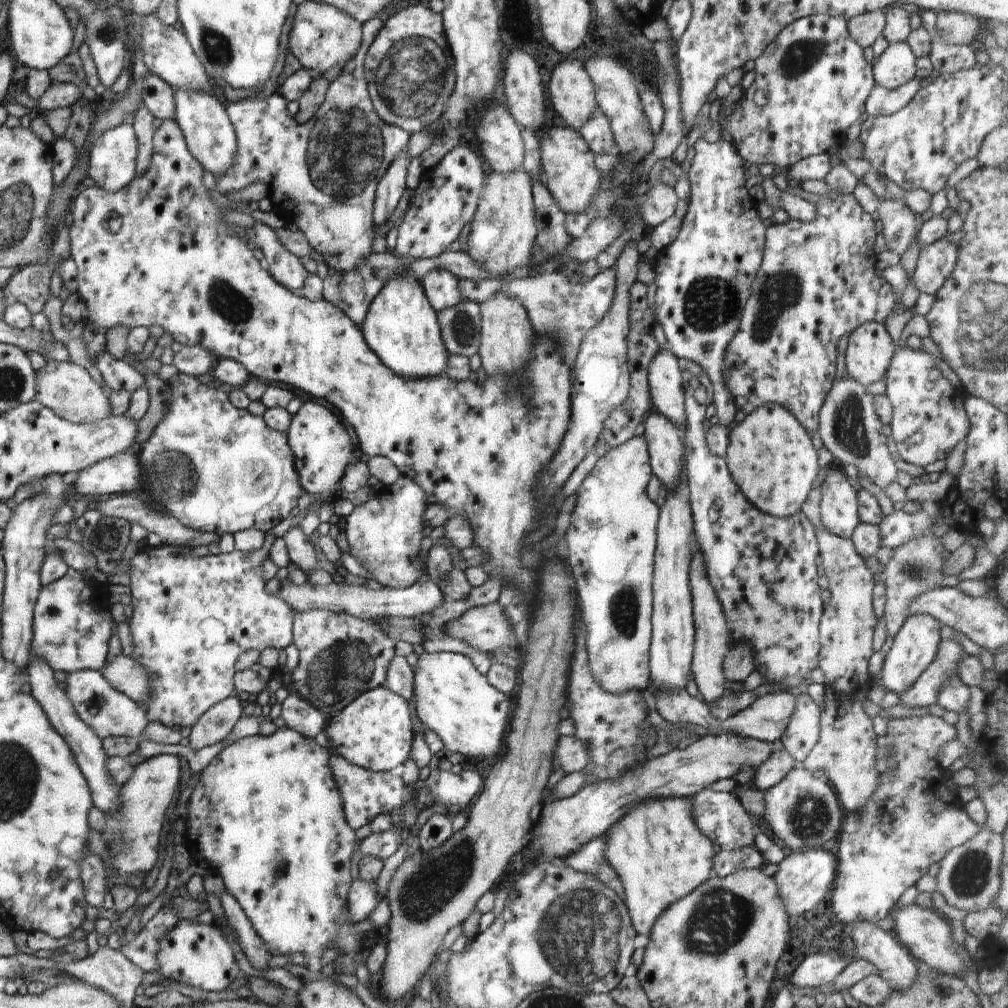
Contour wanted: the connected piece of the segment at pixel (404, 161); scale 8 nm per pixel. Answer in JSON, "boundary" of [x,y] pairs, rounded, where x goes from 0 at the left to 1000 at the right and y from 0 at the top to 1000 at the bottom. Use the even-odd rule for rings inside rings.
{"boundary":[[[399,149],[375,181],[370,204],[372,224],[381,224],[385,220],[387,212],[395,204],[395,200],[403,188],[403,174],[407,160],[404,149]]]}

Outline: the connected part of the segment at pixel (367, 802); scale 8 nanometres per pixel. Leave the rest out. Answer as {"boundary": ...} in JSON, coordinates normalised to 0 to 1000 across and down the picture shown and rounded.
{"boundary":[[[330,748],[326,754],[329,770],[335,779],[341,812],[343,817],[349,823],[355,823],[362,817],[367,817],[377,807],[388,807],[403,798],[404,785],[402,776],[398,771],[389,769],[386,766],[363,764],[353,758],[343,756],[339,750]]]}

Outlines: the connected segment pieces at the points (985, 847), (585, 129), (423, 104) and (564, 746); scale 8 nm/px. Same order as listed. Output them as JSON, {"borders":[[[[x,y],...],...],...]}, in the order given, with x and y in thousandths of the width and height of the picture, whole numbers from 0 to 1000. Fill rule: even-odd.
{"borders":[[[[974,821],[954,839],[949,839],[938,846],[932,855],[932,865],[929,867],[930,884],[937,889],[942,899],[966,906],[978,903],[984,898],[993,880],[992,857],[995,850],[995,828]]],[[[593,106],[585,113],[585,119],[581,123],[577,123],[577,127],[573,131],[589,153],[601,151],[599,147],[607,145],[607,139],[609,139],[604,116]]],[[[421,6],[401,8],[387,16],[377,28],[375,36],[367,44],[361,60],[362,78],[373,113],[383,124],[391,124],[406,132],[419,131],[437,117],[441,110],[443,99],[451,86],[450,57],[447,55],[438,15]]],[[[555,730],[550,742],[550,763],[556,762],[561,768],[575,766],[581,762],[585,750],[579,734],[570,730]]]]}

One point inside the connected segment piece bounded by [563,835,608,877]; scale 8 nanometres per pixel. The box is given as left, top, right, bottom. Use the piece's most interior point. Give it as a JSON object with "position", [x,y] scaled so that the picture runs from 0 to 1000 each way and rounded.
{"position":[584,851]}

